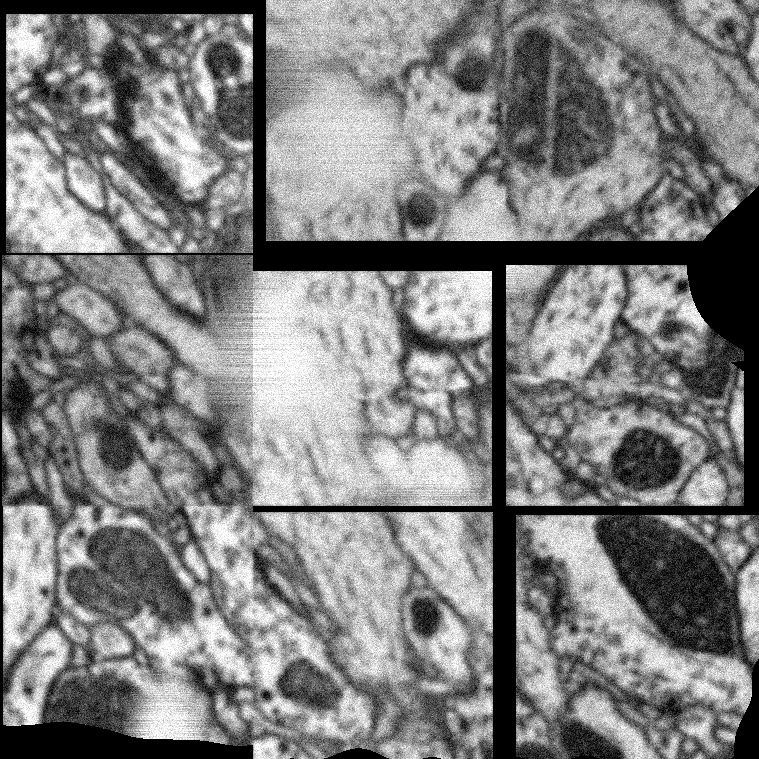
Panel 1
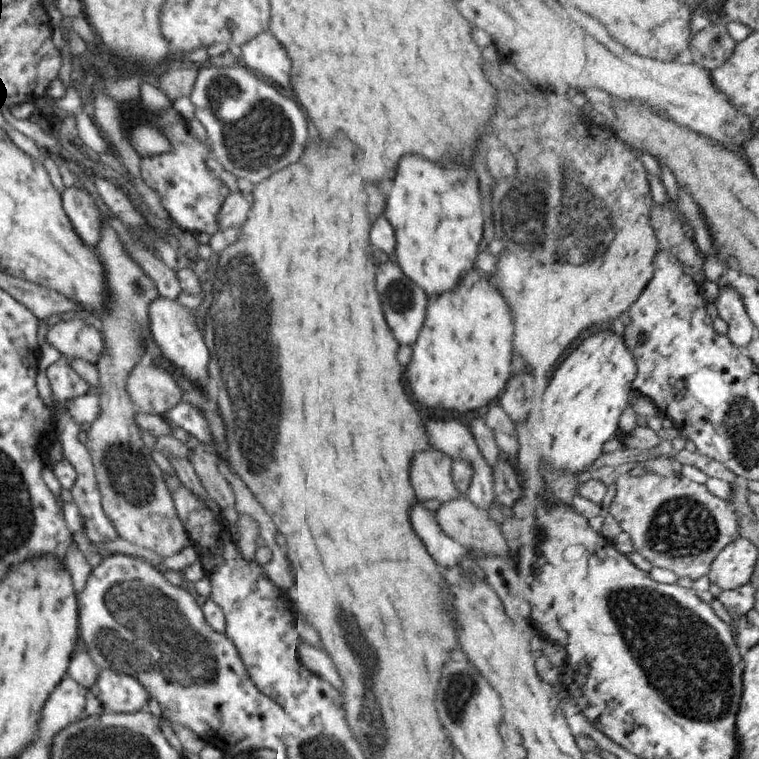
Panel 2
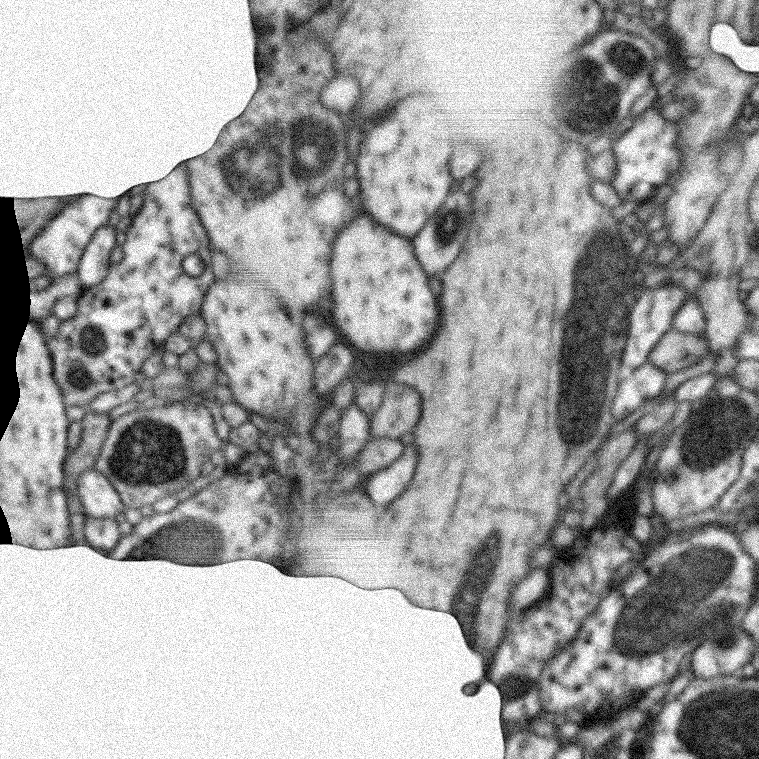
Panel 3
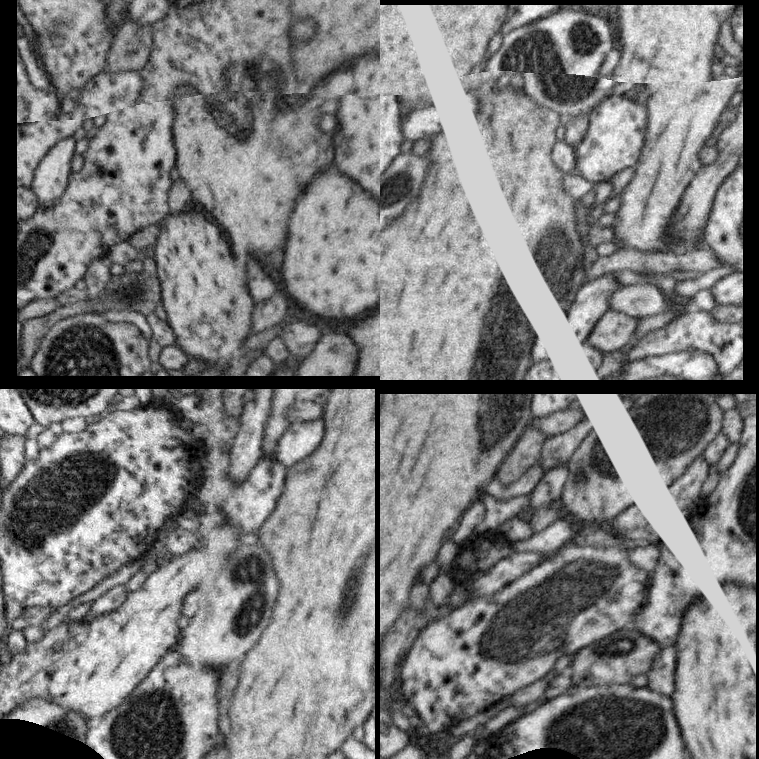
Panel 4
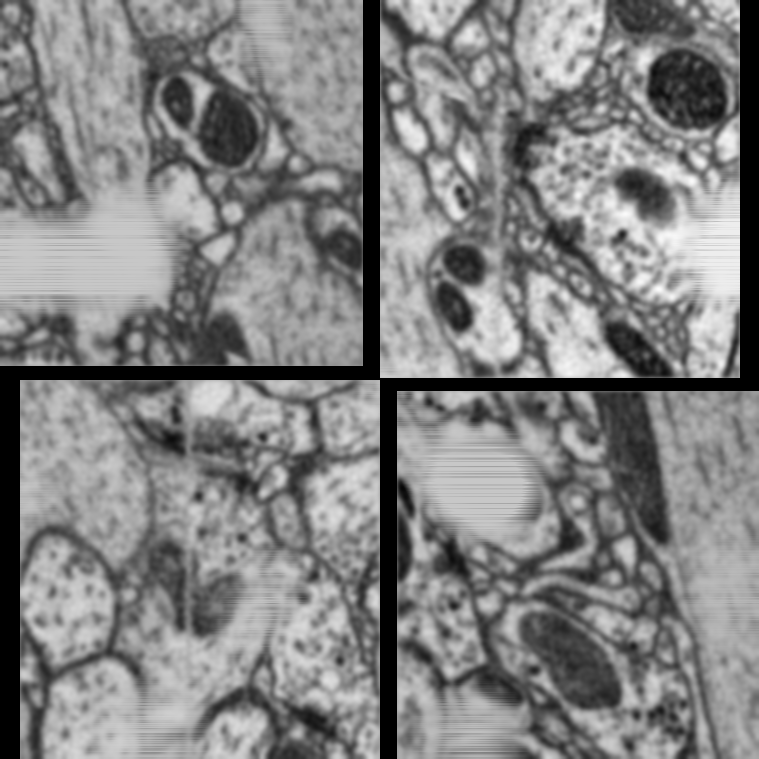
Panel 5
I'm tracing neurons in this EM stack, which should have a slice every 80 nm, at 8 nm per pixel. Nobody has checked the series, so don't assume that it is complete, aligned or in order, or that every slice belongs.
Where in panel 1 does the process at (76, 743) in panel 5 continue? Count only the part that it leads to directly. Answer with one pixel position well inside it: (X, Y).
(453, 295)

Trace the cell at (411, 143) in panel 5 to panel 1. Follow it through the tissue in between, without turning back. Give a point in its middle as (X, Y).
(384, 456)

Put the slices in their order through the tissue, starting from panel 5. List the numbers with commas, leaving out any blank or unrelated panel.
5, 4, 3, 2, 1

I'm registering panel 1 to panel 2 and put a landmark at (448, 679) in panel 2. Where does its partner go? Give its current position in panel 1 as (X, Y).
(418, 610)

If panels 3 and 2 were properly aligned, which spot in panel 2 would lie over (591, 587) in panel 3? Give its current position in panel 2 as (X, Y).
(244, 626)

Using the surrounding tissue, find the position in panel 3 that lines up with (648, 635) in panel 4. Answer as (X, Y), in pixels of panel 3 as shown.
(756, 624)

